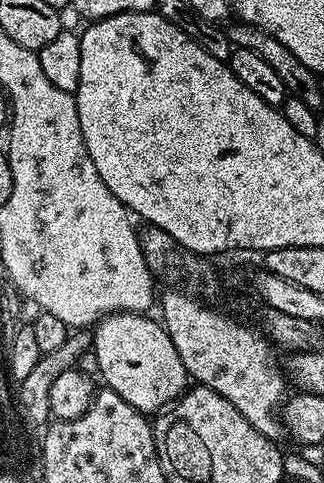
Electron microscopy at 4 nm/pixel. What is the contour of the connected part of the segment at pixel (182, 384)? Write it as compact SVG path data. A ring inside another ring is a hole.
M118 312L104 317L95 325L94 335L90 344L98 356L101 367L99 379L130 402L139 412L156 414L167 409L169 405L184 395L190 384L190 377L186 366L182 366L182 358L178 358L178 350L174 350L174 342L170 342L170 334L164 329L159 319L151 320L151 315L138 312Z

